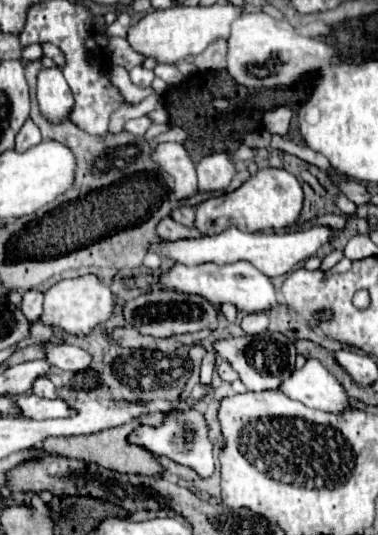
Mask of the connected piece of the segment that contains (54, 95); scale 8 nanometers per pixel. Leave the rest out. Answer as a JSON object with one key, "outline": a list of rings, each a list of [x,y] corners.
{"outline":[[[44,68],[38,74],[38,104],[48,122],[64,122],[74,108],[72,90],[60,68]]]}

